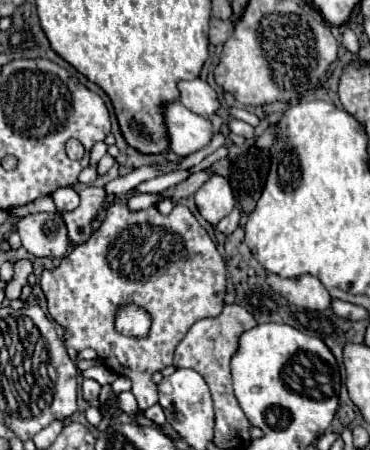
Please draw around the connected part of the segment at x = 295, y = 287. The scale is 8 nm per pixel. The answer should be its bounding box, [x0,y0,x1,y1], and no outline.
[267,275,331,311]

